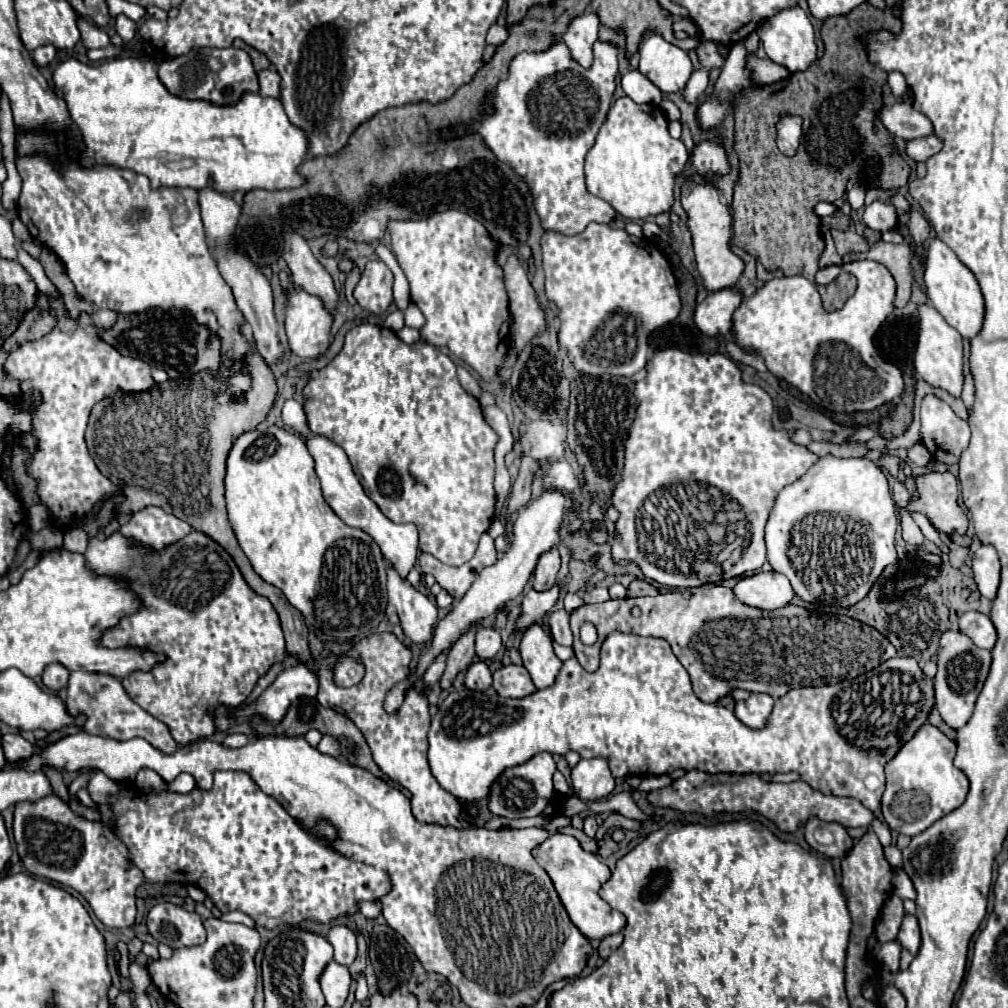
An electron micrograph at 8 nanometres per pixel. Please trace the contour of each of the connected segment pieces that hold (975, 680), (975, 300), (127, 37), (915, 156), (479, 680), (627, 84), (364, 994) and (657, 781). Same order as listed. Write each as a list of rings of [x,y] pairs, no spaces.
[[[960,630],[942,632],[938,644],[938,660],[936,660],[938,672],[934,676],[934,698],[942,720],[954,730],[964,726],[972,716],[976,698],[988,678],[990,662],[992,662],[992,652],[974,646],[974,642],[970,642],[970,638],[966,638],[966,634],[962,634]]]
[[[934,238],[930,242],[930,250],[926,256],[926,270],[924,270],[924,282],[928,288],[928,298],[932,306],[942,314],[942,318],[954,326],[964,340],[972,340],[978,336],[978,330],[982,330],[982,318],[986,314],[984,298],[978,286],[978,280],[974,278],[972,270],[964,266],[954,250],[950,250],[942,240]]]
[[[116,16],[116,30],[120,32],[124,42],[130,42],[136,36],[136,24],[126,16]]]
[[[934,134],[926,136],[926,138],[910,140],[906,146],[906,154],[916,162],[926,162],[930,156],[938,154],[938,150],[942,150],[942,140]]]
[[[476,658],[476,660],[468,666],[468,670],[466,670],[464,684],[466,684],[470,690],[486,690],[486,688],[492,684],[492,672],[490,672],[488,664],[482,662],[480,658]]]
[[[640,70],[626,72],[622,76],[622,88],[636,104],[660,104],[662,102],[660,90]]]
[[[360,972],[358,976],[356,976],[356,1000],[358,1002],[366,1002],[368,1000],[368,986],[366,986],[366,978],[364,978],[364,972]]]
[[[660,775],[660,776],[644,776],[641,784],[638,786],[639,791],[645,793],[651,792],[652,790],[657,790],[664,788],[672,783],[672,779],[669,775]]]

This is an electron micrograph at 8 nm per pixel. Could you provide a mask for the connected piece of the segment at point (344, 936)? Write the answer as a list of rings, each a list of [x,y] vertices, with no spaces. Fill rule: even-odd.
[[[334,924],[330,928],[328,940],[334,946],[334,960],[338,964],[350,966],[356,958],[356,934],[344,924]]]

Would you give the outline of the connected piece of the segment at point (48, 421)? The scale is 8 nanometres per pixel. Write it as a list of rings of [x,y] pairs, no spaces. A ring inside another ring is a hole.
[[[20,246],[18,262],[30,272],[38,290],[50,298],[50,314],[56,318],[56,326],[44,338],[24,342],[18,350],[10,352],[2,368],[8,378],[18,380],[22,396],[28,396],[30,392],[40,394],[40,404],[32,416],[32,428],[26,432],[38,440],[28,462],[28,474],[38,482],[36,492],[48,506],[52,522],[60,528],[68,528],[74,518],[86,516],[104,496],[114,494],[114,486],[110,486],[110,480],[96,468],[86,450],[84,432],[92,406],[106,398],[106,394],[114,394],[114,390],[142,392],[150,390],[156,382],[152,380],[150,364],[122,356],[108,342],[102,342],[100,332],[116,322],[118,312],[102,310],[102,324],[90,314],[70,318],[60,292],[44,274],[42,264]]]

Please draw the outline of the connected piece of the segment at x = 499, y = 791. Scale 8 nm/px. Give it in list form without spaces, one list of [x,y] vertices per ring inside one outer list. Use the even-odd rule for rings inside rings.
[[[540,752],[532,756],[528,762],[504,770],[500,778],[494,782],[492,792],[488,796],[490,812],[504,818],[530,818],[530,816],[542,814],[542,810],[546,808],[546,802],[550,802],[554,794],[554,786],[552,786],[554,772],[556,772],[556,762],[548,752]]]

